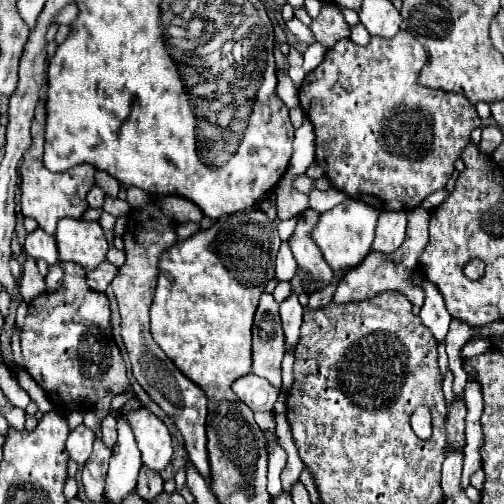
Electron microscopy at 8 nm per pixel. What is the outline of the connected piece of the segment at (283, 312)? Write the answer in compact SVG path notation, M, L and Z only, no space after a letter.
M295 293L281 303L279 315L281 315L281 321L283 321L285 351L293 351L299 343L299 327L301 327L301 319L303 319L303 307L299 305Z

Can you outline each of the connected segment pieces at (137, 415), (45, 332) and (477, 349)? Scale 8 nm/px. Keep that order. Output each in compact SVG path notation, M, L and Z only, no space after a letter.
M147 407L127 411L127 423L131 423L143 463L153 471L165 469L173 455L173 441L165 423Z
M61 263L61 267L65 271L63 287L53 293L41 293L29 303L25 327L21 333L21 351L23 359L27 361L29 375L47 391L55 409L87 413L103 395L123 393L129 387L129 379L125 373L125 361L111 337L107 295L91 291L87 287L85 269L77 263Z
M471 339L471 341L467 341L465 347L461 349L461 357L471 359L471 357L475 357L475 355L485 353L489 347L491 347L491 345L489 345L489 341L485 341L485 339Z

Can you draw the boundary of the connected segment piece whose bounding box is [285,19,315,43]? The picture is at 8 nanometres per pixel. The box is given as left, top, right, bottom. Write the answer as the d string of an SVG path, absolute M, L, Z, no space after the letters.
M297 19L285 21L285 27L287 27L287 31L291 31L299 41L305 41L305 43L313 43L313 41L315 41L313 35L311 35L311 31L309 31L309 27L303 25L303 23L297 21Z

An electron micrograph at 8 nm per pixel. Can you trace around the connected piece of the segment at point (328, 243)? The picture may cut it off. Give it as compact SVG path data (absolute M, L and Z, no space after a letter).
M347 199L345 203L319 215L315 229L311 231L311 239L315 239L325 261L331 265L333 271L357 267L367 257L367 253L371 251L371 241L375 237L377 217L379 217L377 209L355 199Z

